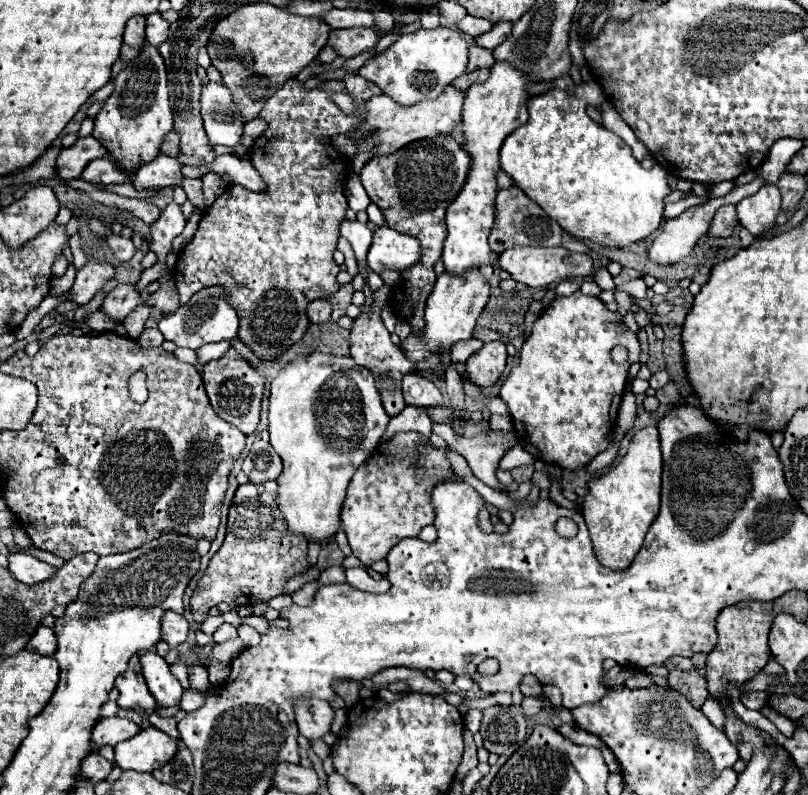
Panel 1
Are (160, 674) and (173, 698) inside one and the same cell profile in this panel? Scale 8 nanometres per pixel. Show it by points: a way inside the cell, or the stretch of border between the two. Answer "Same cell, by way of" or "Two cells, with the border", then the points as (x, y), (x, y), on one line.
Same cell, by way of (168, 686)

